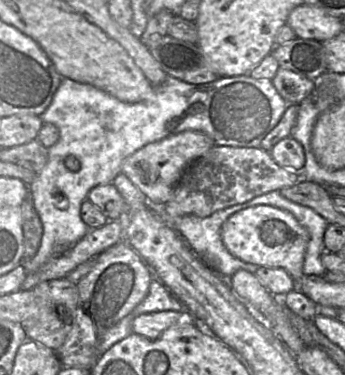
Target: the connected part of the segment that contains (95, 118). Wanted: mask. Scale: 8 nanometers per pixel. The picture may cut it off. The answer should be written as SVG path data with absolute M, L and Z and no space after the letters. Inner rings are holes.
M250 74L219 77L202 84L191 84L168 76L162 84L155 86L152 98L138 103L123 102L93 85L62 78L50 105L40 115L43 123L58 127L60 138L48 148L46 165L29 185L35 210L43 225L43 236L36 255L30 260L22 259L20 263L27 273L21 290L32 290L44 281L65 278L81 263L95 258L124 239L123 221L109 221L99 228L90 229L81 218L81 205L88 198L90 190L109 183L115 185L128 210L150 209L172 226L198 257L200 248L207 248L216 260L215 272L222 278L230 278L238 270L255 274L259 268L241 261L227 250L221 238L223 223L234 213L257 205L269 205L287 211L309 234L303 264L304 275L324 277L327 270L321 262L321 256L326 252L324 233L329 223L313 209L286 199L279 191L257 196L204 218L194 215L169 217L165 205L149 202L122 172L123 161L143 146L186 130L205 133L215 146L259 147L264 137L278 124L287 107L288 102L270 79L255 79ZM176 117L177 126L169 128L168 121ZM68 156L75 156L80 161L79 170L71 171L66 167Z

